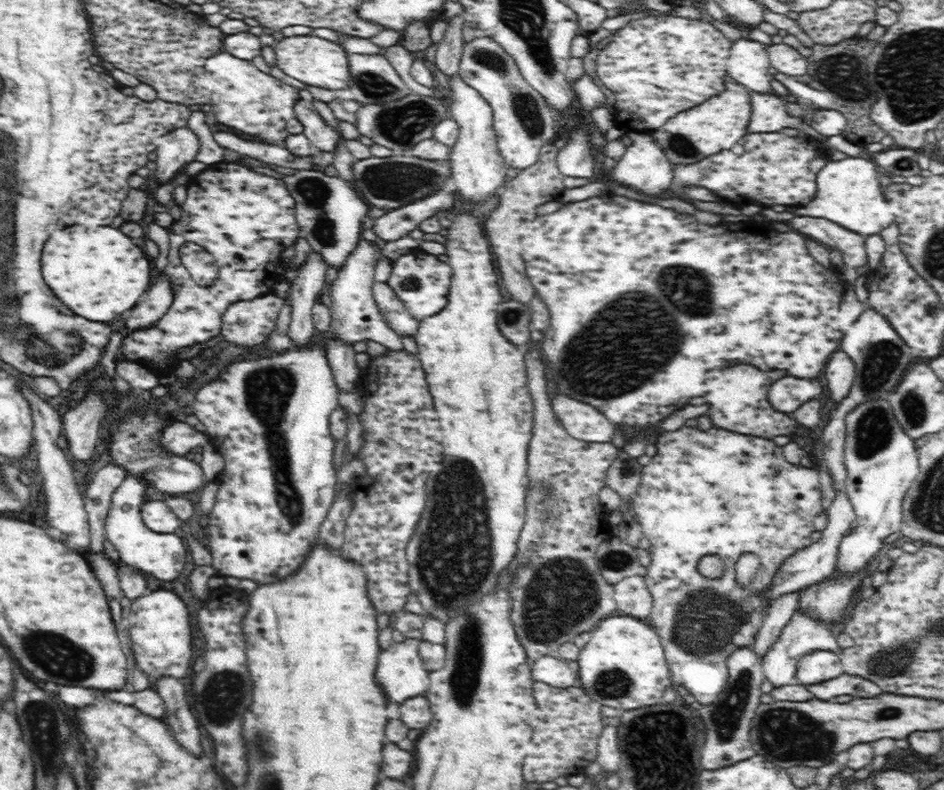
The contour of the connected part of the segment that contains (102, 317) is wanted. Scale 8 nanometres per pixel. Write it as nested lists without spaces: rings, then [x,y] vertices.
[[[74,224],[56,230],[44,244],[42,252],[42,276],[44,282],[48,282],[48,288],[56,294],[56,298],[60,298],[60,302],[64,302],[64,306],[68,306],[68,310],[96,322],[108,322],[118,314],[130,310],[138,302],[140,294],[144,294],[150,288],[148,268],[150,260],[146,258],[146,254],[136,244],[132,244],[132,240],[126,234],[122,234],[112,226],[84,228],[84,224]]]

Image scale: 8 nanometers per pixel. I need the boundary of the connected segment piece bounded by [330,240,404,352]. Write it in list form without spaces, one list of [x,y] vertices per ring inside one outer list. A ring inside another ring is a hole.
[[[360,240],[357,243],[356,250],[345,259],[344,266],[338,270],[337,279],[331,284],[332,298],[334,298],[334,308],[330,312],[334,314],[332,330],[334,330],[334,334],[340,336],[337,341],[345,342],[346,345],[348,342],[358,342],[358,340],[370,338],[370,340],[376,340],[376,342],[384,345],[387,349],[398,352],[404,350],[401,336],[383,319],[383,314],[377,307],[372,292],[372,285],[375,281],[374,268],[376,260],[382,256],[380,249],[382,245],[381,242]]]

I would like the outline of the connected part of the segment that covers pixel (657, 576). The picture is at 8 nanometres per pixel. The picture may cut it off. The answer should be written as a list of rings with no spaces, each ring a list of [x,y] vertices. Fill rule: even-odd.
[[[684,426],[676,432],[662,432],[660,436],[656,436],[656,453],[651,456],[651,462],[648,466],[644,466],[639,476],[638,486],[635,488],[630,498],[630,510],[634,514],[636,524],[643,532],[643,536],[650,540],[650,566],[647,567],[648,575],[644,581],[648,585],[648,589],[654,597],[654,607],[652,616],[648,620],[649,624],[654,626],[654,630],[660,634],[662,638],[662,646],[666,650],[666,661],[668,661],[668,670],[672,675],[672,684],[684,685],[688,687],[690,693],[703,705],[713,703],[718,700],[718,696],[722,694],[728,682],[729,672],[727,669],[727,656],[740,645],[750,645],[754,642],[756,634],[761,627],[762,616],[764,615],[764,604],[758,604],[758,592],[762,592],[764,588],[708,588],[708,578],[704,578],[697,571],[697,562],[705,554],[717,554],[722,558],[734,560],[742,553],[754,553],[760,557],[760,570],[758,570],[758,582],[766,582],[774,577],[778,572],[779,566],[790,557],[795,550],[803,549],[810,542],[810,534],[814,532],[814,518],[823,512],[821,484],[819,472],[815,468],[802,468],[802,466],[792,466],[786,462],[782,448],[776,446],[772,440],[764,440],[764,438],[754,438],[754,436],[744,436],[744,434],[732,434],[728,430],[720,430],[718,426],[708,428],[708,430],[700,430],[694,426]]]

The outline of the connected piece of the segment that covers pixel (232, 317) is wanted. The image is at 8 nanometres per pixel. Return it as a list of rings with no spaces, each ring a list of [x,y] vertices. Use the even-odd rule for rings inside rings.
[[[270,292],[247,301],[234,301],[221,318],[222,338],[239,347],[255,347],[265,343],[276,328],[284,297]]]

